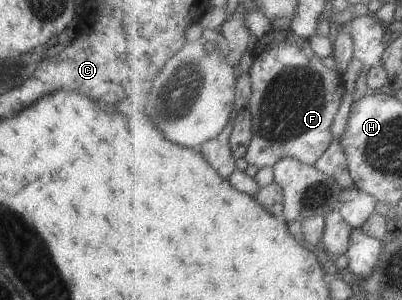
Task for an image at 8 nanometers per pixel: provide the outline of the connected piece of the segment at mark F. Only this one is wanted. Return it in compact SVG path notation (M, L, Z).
M292 29L270 31L257 41L253 57L251 72L254 87L251 93L251 109L254 113L254 138L245 158L249 164L255 164L259 168L275 168L282 159L290 157L316 165L336 140L333 125L339 115L343 95L347 91L345 80L337 70L329 69L323 63L323 58L313 49L309 39L305 39Z

